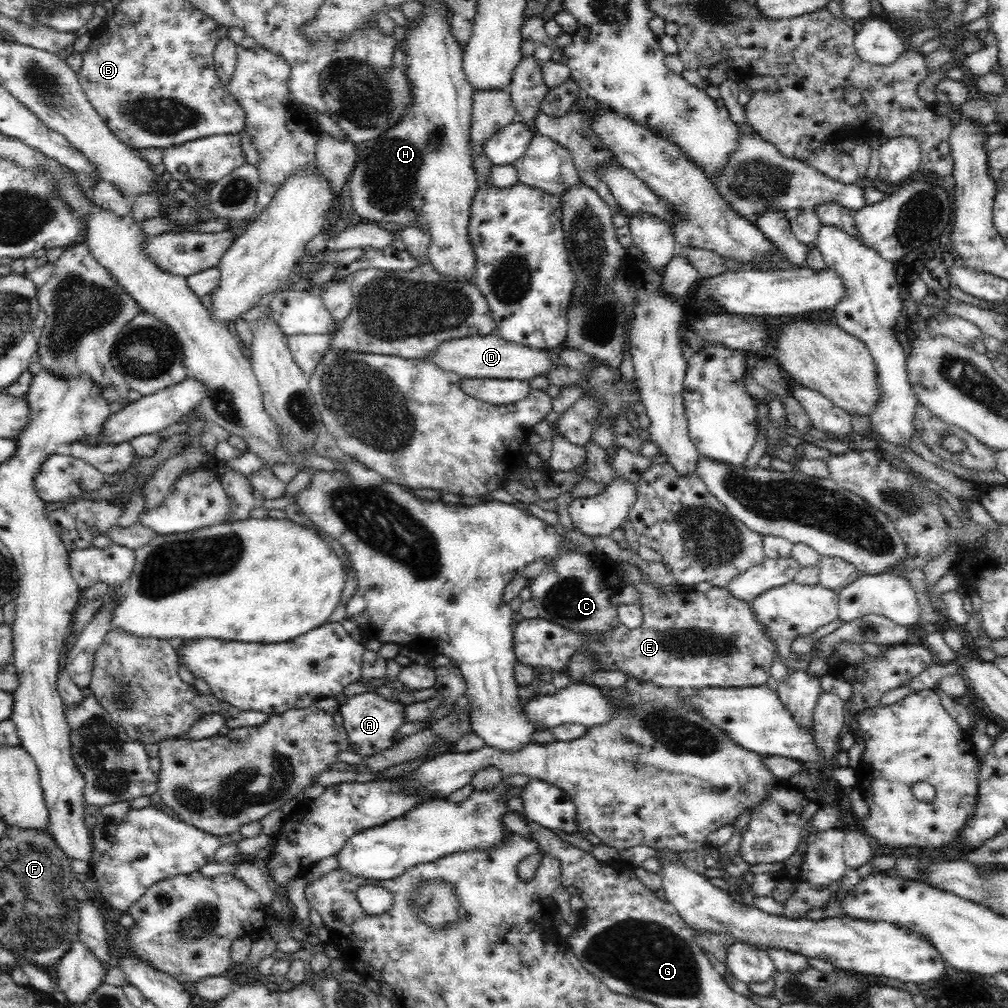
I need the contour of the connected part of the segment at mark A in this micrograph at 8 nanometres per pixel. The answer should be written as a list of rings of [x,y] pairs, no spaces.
[[[383,691],[365,692],[347,698],[347,701],[340,705],[339,713],[343,716],[343,727],[348,733],[350,744],[356,748],[354,752],[360,754],[360,758],[368,754],[376,754],[396,745],[394,734],[398,726],[404,723],[404,704],[401,702],[388,702]]]

